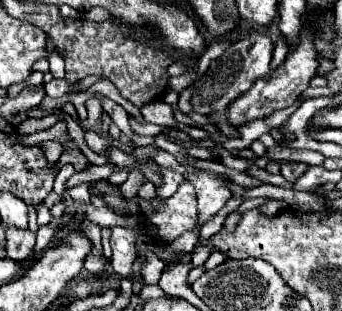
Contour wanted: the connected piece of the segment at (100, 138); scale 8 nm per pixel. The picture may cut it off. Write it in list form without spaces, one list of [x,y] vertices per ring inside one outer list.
[[[85,131],[85,139],[87,139],[87,145],[99,153],[99,155],[107,155],[105,149],[109,147],[109,141],[107,141],[107,135],[103,133],[97,133],[97,131]]]

